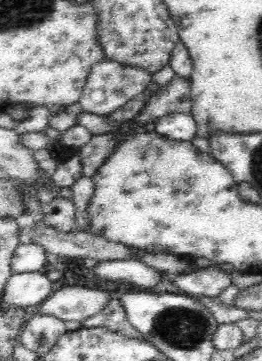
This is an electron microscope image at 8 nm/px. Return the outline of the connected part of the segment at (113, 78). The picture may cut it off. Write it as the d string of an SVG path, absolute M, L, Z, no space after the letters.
M104 58L102 62L92 67L78 103L82 107L82 112L102 117L109 116L110 113L114 113L116 109L120 109L122 105L144 92L150 82L152 82L152 73L147 70Z

